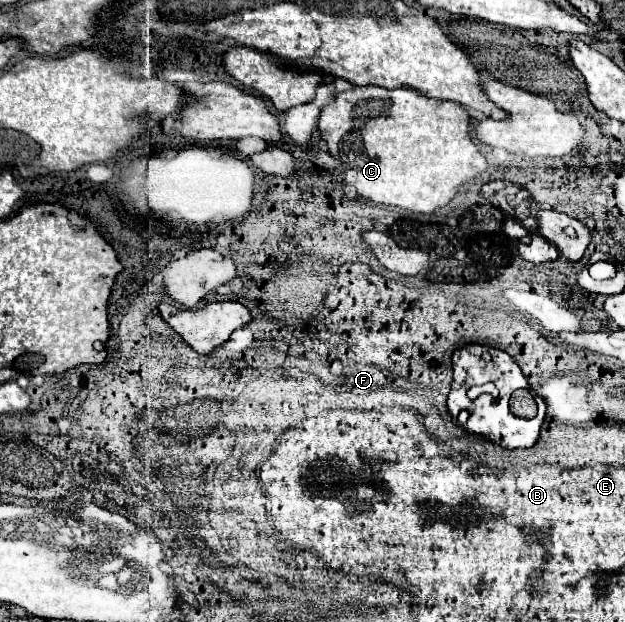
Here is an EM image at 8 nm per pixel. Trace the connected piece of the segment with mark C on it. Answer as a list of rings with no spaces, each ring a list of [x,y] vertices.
[[[352,87],[324,105],[318,119],[318,131],[334,159],[334,171],[346,171],[340,183],[356,191],[360,199],[376,205],[394,205],[406,211],[430,213],[450,203],[460,185],[478,177],[486,169],[486,159],[470,139],[470,117],[454,101],[436,101],[410,89]]]

